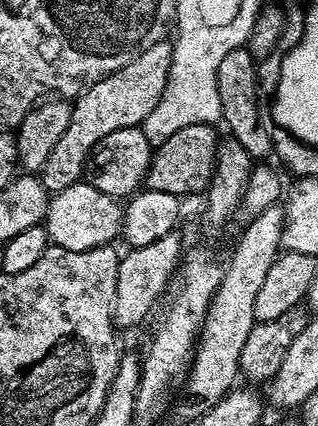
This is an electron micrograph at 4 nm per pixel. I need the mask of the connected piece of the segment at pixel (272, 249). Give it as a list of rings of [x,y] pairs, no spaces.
[[[279,204],[266,207],[266,211],[251,218],[247,224],[232,249],[232,258],[224,265],[222,283],[206,311],[196,351],[188,366],[188,393],[200,407],[217,405],[237,384],[242,346],[246,343],[246,335],[250,335],[256,324],[254,299],[262,287],[262,279],[270,272],[270,263],[274,263],[282,249],[280,240],[284,230],[284,210]]]

